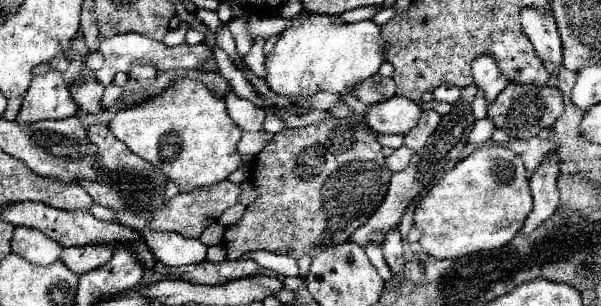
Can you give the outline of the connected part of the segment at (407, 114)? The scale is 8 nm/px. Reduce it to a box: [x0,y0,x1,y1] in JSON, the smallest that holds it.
[366,96,422,134]

